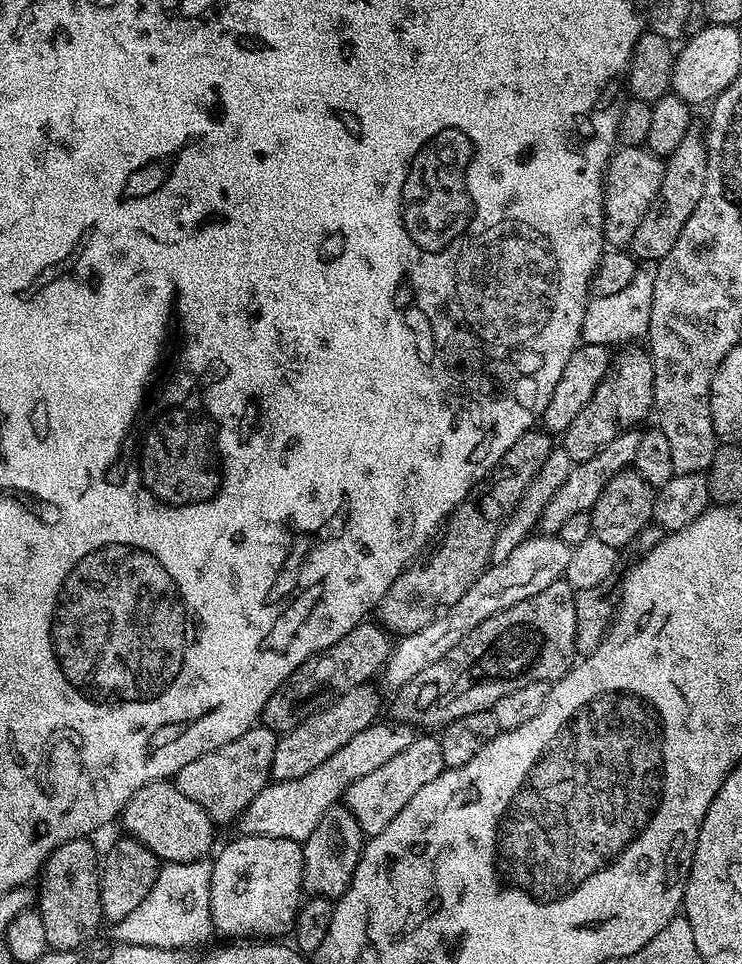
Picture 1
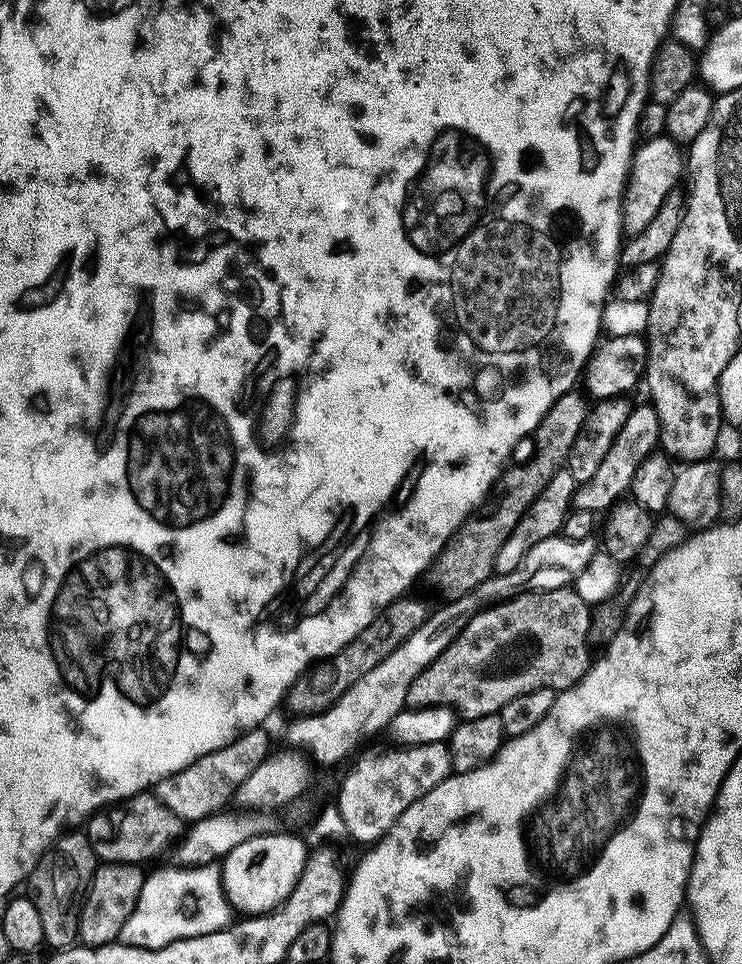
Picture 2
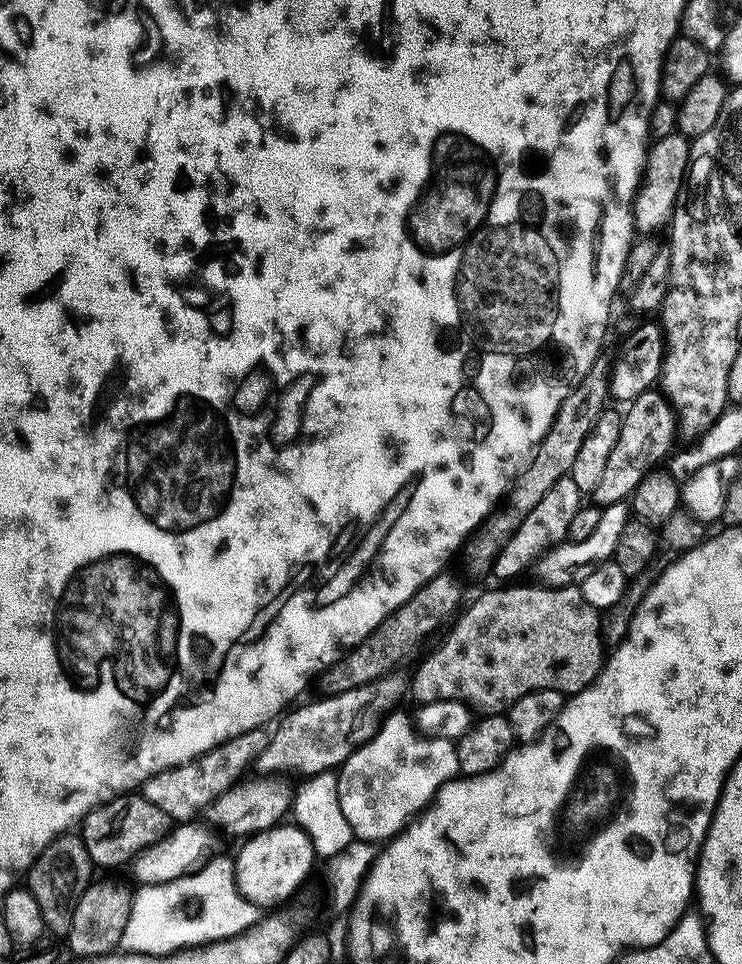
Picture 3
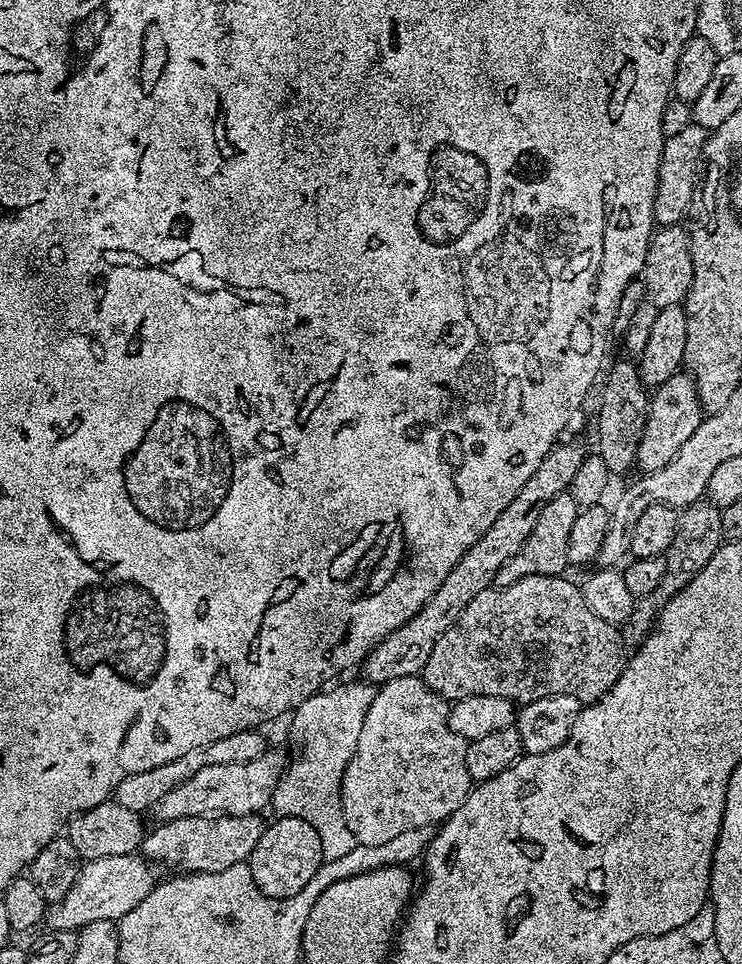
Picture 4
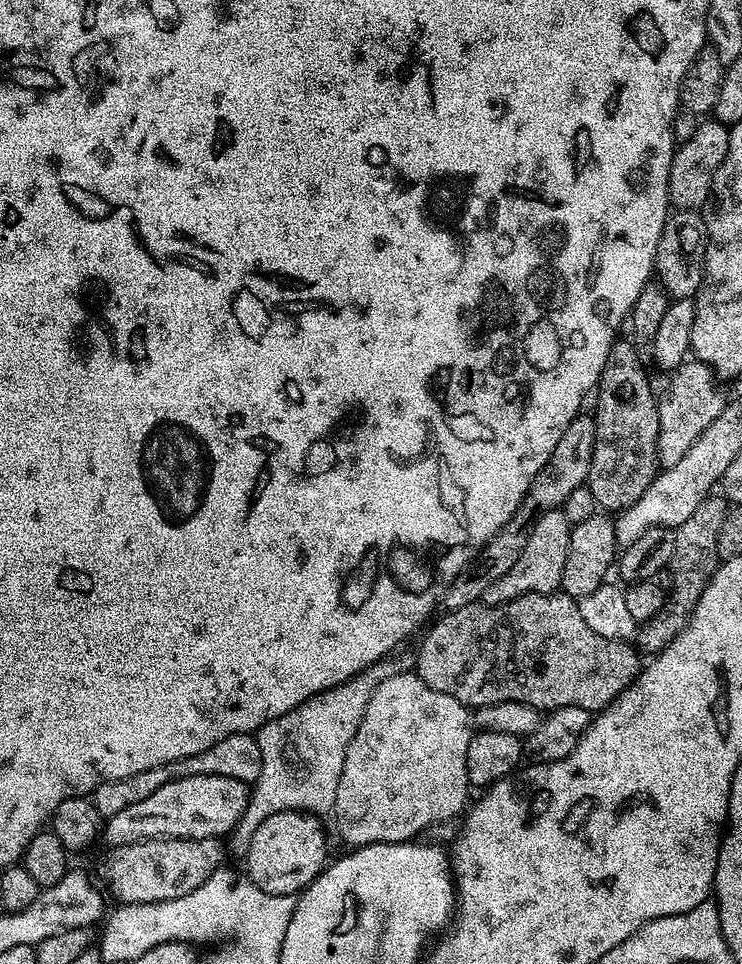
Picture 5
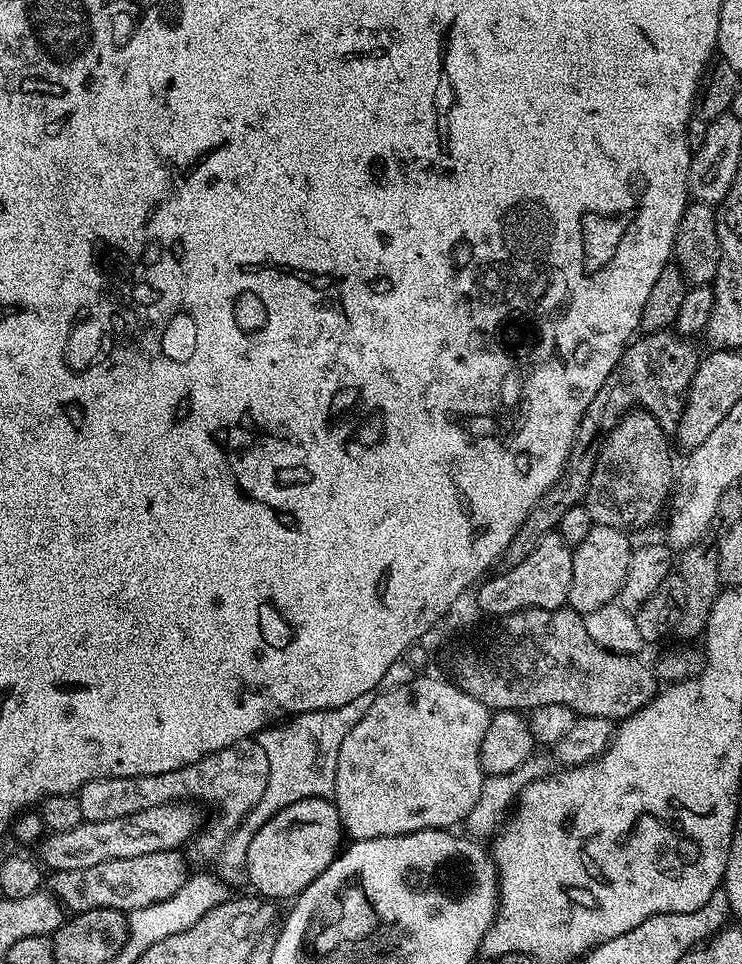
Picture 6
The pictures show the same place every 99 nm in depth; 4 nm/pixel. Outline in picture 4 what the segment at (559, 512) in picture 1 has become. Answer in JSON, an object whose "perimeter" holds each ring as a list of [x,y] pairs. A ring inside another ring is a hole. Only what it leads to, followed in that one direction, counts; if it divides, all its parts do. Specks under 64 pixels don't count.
{"perimeter":[[[677,374],[659,384],[651,393],[642,435],[638,440],[638,460],[644,463],[643,471],[657,472],[665,468],[676,457],[678,450],[686,446],[686,438],[698,430],[701,419],[700,401],[696,397],[696,388],[690,376]]]}

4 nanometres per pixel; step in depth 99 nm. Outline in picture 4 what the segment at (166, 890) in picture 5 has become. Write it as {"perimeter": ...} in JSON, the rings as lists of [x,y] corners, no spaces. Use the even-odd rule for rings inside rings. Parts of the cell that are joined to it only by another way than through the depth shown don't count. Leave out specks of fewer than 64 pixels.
{"perimeter":[[[253,814],[223,818],[195,816],[166,820],[157,823],[155,825],[157,828],[153,832],[151,829],[145,835],[144,841],[140,843],[139,851],[149,861],[161,860],[162,863],[176,868],[172,870],[180,874],[226,870],[226,866],[245,863],[251,857],[254,846],[258,846],[258,838],[262,831],[260,818],[259,815]]]}

